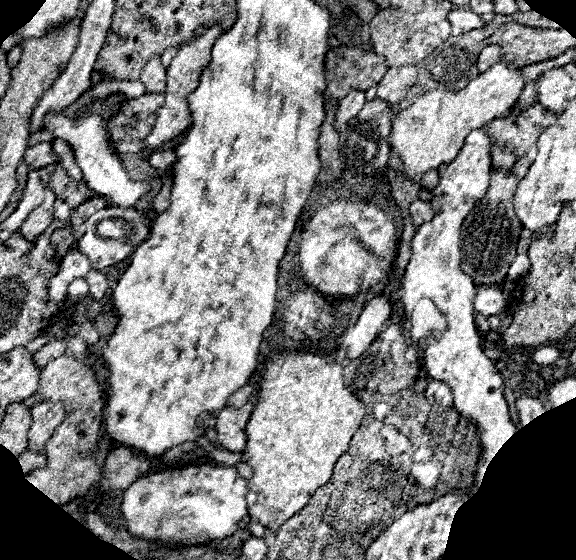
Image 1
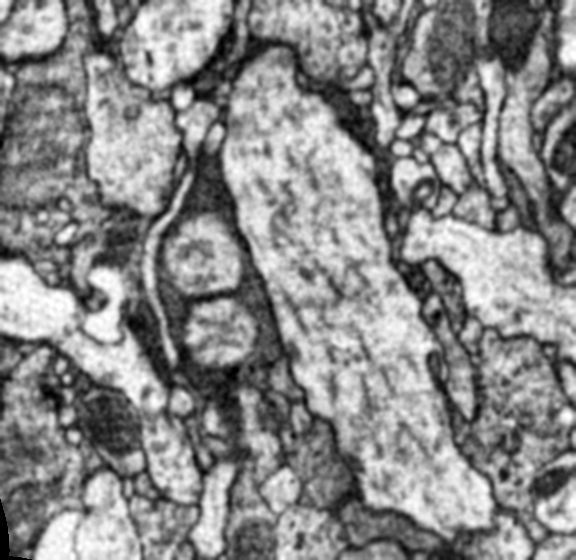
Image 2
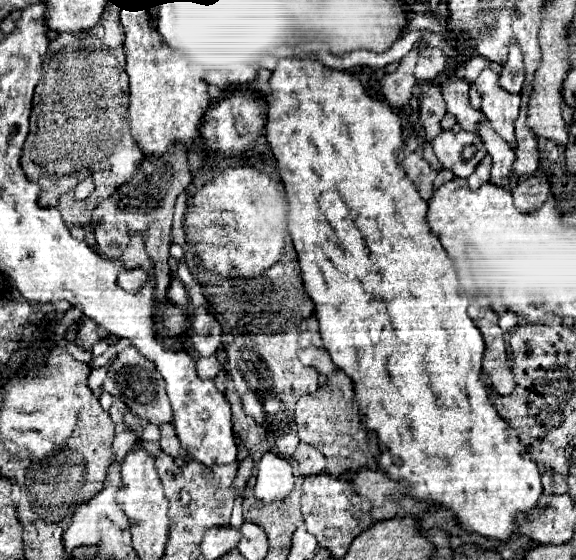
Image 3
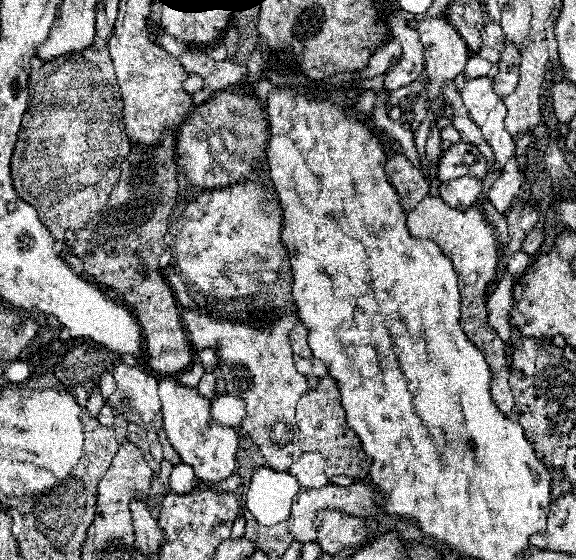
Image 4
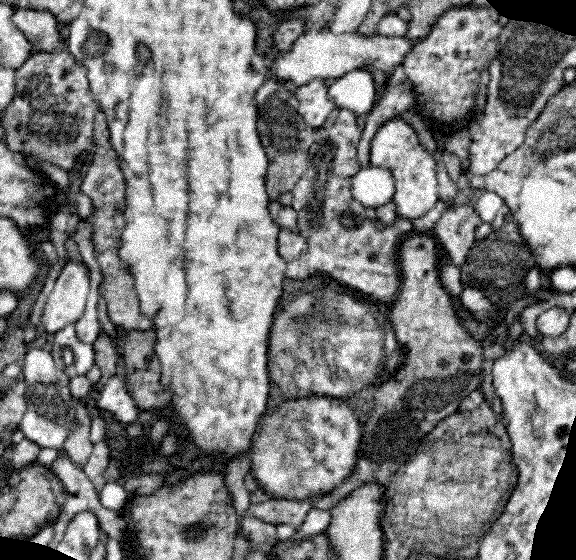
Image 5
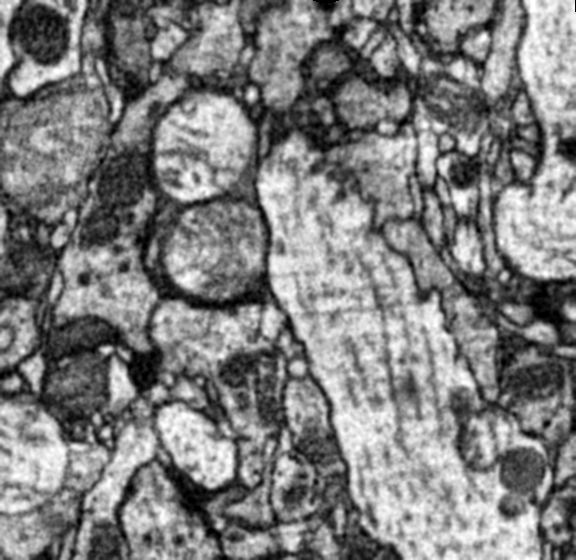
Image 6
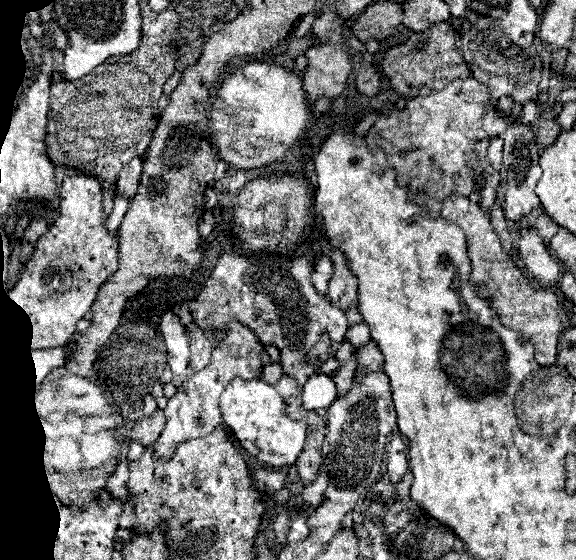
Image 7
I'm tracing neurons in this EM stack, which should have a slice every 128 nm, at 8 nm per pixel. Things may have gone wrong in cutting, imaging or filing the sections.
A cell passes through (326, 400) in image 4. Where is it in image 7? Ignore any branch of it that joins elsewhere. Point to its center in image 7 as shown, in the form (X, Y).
(370, 359)

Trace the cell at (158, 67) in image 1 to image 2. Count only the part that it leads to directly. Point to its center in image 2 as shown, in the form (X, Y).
(471, 335)

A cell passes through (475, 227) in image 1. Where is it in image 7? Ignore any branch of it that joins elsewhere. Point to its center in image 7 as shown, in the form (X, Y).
(176, 336)

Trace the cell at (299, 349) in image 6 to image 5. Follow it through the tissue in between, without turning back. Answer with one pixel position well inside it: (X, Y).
(285, 217)

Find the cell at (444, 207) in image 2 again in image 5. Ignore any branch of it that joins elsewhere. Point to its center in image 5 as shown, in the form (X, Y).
(87, 329)

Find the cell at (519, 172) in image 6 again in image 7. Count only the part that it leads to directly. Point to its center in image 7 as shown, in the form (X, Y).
(569, 116)

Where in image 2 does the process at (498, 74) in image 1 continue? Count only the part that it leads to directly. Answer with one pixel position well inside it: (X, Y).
(208, 537)

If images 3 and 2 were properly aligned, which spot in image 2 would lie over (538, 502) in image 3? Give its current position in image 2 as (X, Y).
(507, 533)

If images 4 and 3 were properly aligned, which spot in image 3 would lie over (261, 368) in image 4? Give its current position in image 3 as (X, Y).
(264, 352)

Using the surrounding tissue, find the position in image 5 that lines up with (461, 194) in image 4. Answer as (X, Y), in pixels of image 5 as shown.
(89, 329)

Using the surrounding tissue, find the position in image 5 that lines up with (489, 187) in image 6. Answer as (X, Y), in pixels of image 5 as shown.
(44, 324)

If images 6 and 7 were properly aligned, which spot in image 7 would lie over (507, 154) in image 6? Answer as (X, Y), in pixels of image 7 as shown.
(563, 119)

